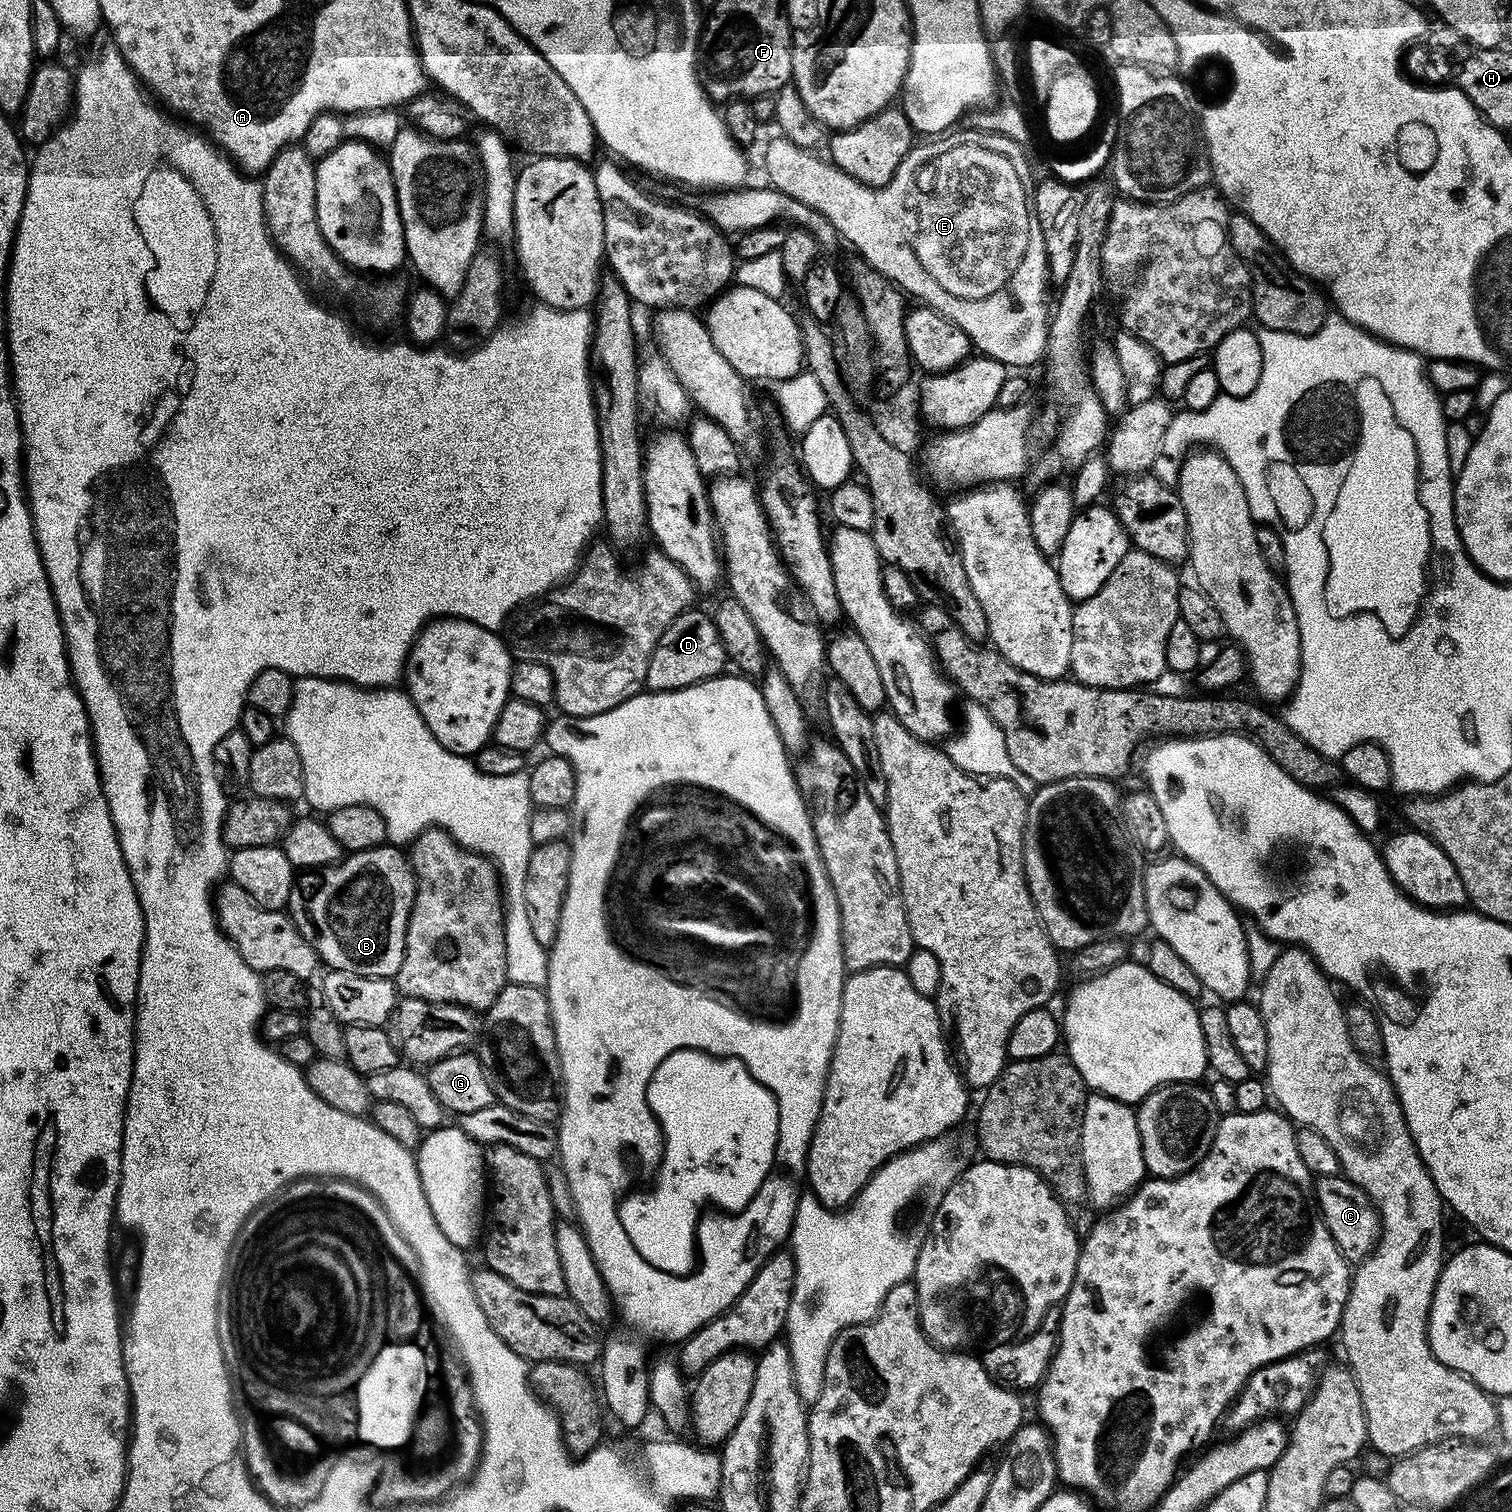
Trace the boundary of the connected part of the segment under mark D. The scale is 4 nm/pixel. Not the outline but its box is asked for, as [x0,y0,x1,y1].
[644,610,726,692]

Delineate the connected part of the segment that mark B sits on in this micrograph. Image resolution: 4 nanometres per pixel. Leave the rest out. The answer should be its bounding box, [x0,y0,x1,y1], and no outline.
[286,846,416,978]

